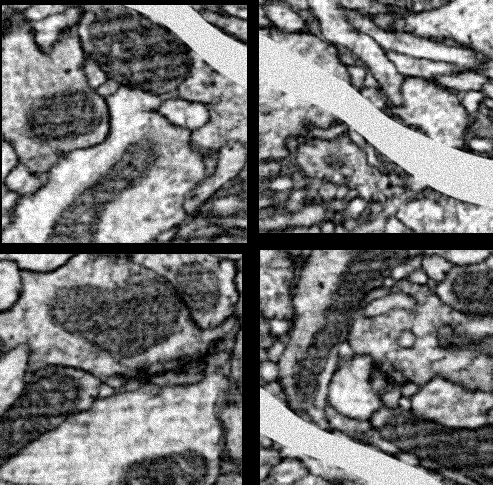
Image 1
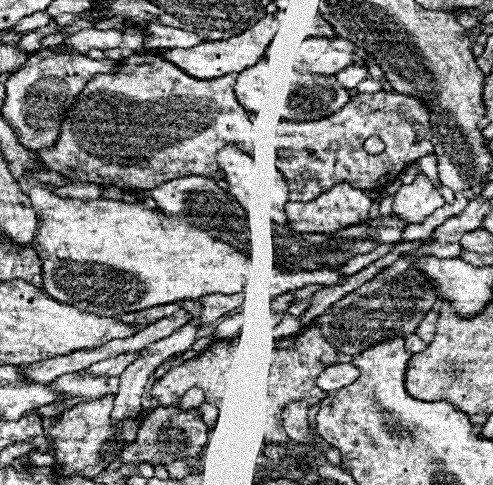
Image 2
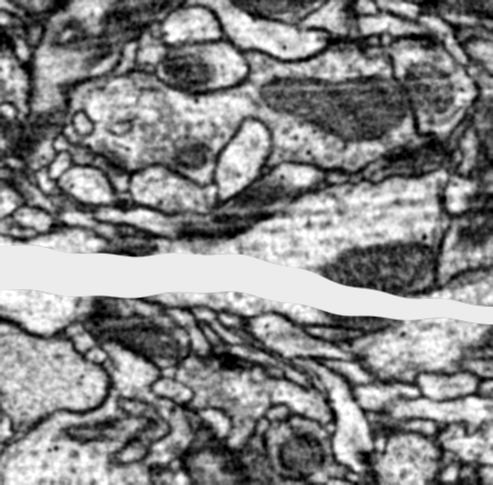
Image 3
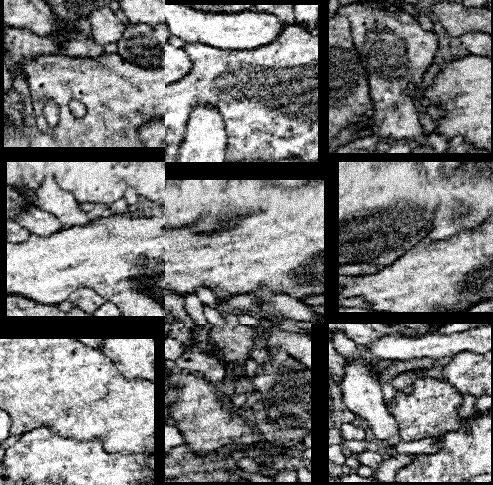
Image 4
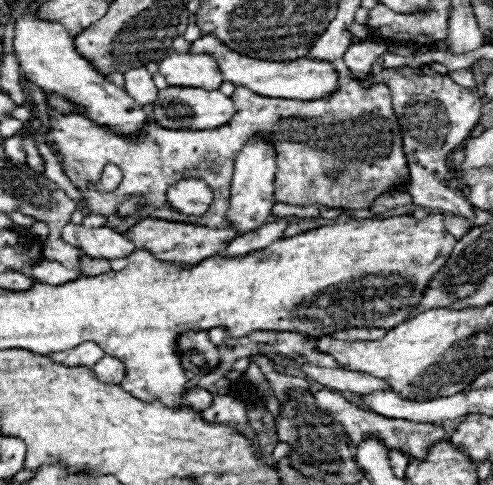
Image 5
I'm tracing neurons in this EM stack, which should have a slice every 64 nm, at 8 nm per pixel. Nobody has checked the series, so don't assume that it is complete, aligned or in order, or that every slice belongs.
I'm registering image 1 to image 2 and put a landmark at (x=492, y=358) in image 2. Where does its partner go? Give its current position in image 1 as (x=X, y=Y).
(x=27, y=108)

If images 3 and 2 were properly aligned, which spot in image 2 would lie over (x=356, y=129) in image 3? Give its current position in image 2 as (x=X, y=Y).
(x=126, y=149)

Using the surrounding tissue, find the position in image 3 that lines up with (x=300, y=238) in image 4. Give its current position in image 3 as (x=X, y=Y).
(x=312, y=239)

